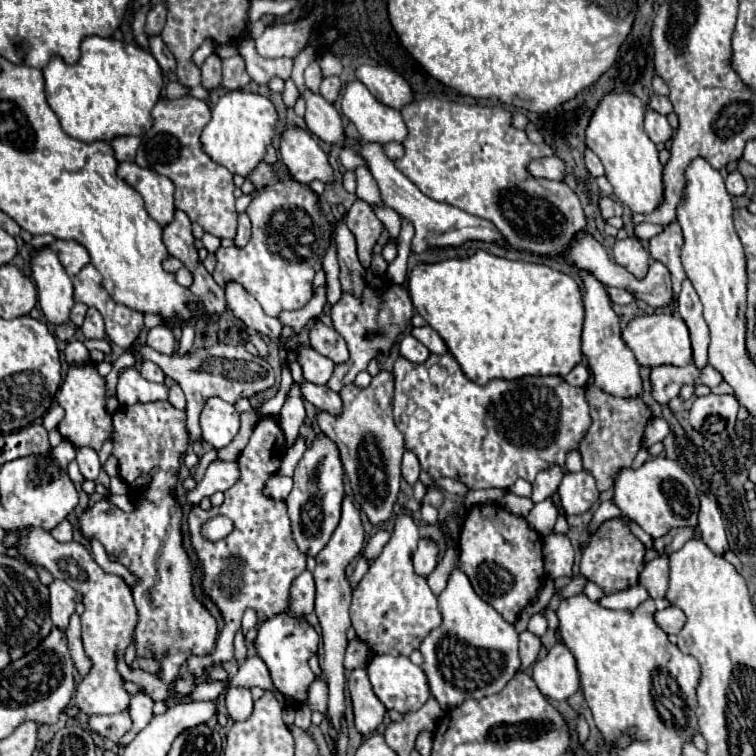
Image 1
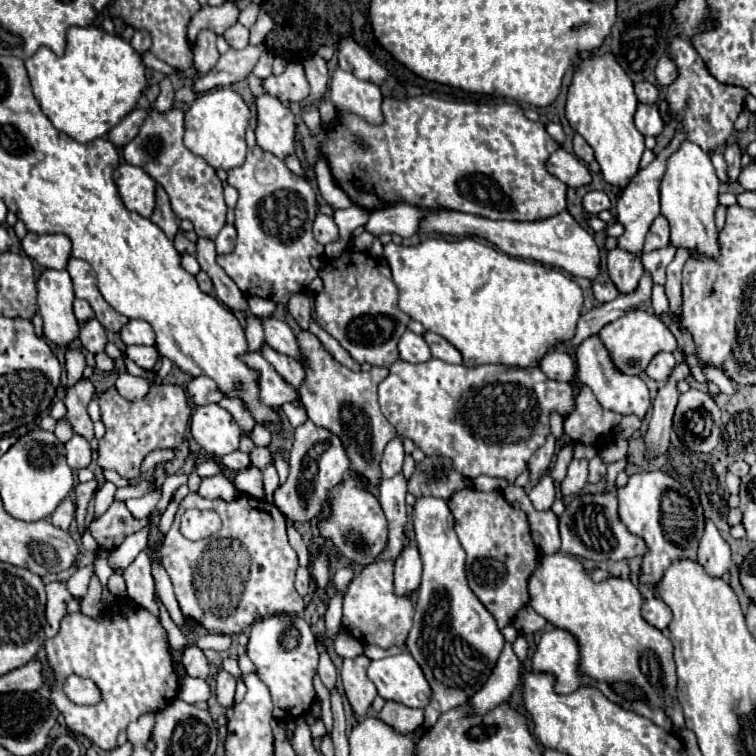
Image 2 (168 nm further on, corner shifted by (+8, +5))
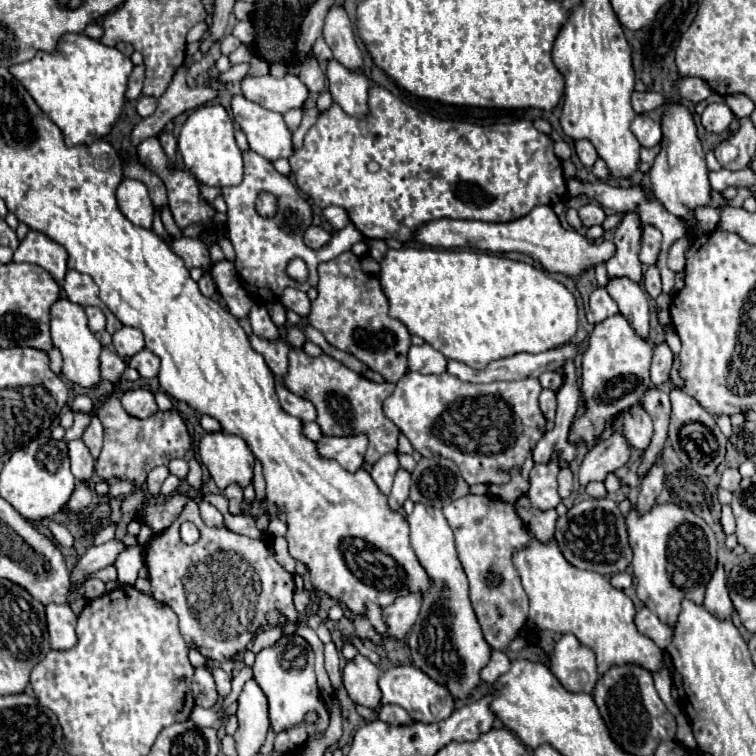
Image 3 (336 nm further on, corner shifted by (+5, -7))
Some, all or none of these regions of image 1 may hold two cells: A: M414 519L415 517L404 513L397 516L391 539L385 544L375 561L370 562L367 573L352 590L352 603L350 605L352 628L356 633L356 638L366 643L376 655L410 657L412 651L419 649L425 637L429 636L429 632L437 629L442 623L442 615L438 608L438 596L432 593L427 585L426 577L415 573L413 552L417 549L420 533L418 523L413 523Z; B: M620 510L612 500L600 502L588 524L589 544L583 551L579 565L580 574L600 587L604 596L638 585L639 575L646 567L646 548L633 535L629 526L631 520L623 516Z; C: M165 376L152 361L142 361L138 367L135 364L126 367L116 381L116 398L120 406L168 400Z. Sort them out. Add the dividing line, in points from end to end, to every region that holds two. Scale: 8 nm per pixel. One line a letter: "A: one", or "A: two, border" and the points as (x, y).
A: one
B: two, border (622, 516), (606, 519), (589, 535)
C: two, border (138, 367), (138, 372), (148, 380), (163, 382)

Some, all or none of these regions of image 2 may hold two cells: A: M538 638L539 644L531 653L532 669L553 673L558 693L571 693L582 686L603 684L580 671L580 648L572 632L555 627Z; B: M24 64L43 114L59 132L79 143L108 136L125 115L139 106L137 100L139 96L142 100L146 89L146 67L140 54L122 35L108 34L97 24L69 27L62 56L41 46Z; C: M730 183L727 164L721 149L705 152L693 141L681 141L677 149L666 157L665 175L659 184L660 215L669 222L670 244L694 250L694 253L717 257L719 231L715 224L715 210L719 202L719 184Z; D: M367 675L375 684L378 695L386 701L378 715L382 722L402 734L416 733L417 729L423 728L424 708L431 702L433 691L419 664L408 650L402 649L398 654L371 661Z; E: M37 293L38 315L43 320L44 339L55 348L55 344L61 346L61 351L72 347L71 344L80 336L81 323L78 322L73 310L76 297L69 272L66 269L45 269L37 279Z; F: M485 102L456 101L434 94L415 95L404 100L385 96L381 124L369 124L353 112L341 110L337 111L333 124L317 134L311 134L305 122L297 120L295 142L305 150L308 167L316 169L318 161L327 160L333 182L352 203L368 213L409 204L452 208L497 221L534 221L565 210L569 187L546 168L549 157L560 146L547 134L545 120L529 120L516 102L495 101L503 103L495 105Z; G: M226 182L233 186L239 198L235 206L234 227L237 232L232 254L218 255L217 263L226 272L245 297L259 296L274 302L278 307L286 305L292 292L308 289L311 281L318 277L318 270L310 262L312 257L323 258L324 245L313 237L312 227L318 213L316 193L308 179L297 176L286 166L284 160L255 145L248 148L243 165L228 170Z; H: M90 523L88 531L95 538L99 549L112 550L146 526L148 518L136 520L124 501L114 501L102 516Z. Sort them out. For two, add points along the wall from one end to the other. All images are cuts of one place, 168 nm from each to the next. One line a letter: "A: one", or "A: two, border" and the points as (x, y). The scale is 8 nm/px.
A: one
B: one
C: two, border (710, 153), (710, 162), (720, 182)
D: two, border (386, 701), (392, 699), (410, 707), (420, 707), (423, 709)
E: one
F: one
G: one
H: one

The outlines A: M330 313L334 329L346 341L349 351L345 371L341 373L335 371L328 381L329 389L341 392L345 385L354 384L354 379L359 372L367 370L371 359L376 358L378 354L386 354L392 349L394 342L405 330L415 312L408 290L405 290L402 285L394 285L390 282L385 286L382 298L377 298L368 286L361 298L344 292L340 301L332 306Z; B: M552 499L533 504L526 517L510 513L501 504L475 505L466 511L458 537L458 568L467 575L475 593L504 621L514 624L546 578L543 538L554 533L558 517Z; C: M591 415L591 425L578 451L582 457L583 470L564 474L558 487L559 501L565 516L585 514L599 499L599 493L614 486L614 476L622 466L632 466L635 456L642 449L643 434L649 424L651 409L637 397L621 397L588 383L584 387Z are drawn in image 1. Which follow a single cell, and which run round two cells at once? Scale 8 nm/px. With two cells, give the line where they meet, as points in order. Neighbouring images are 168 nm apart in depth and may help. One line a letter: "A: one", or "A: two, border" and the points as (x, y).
A: one
B: two, border (524, 517), (525, 522), (542, 538)
C: two, border (583, 470), (592, 476), (595, 486), (600, 491)

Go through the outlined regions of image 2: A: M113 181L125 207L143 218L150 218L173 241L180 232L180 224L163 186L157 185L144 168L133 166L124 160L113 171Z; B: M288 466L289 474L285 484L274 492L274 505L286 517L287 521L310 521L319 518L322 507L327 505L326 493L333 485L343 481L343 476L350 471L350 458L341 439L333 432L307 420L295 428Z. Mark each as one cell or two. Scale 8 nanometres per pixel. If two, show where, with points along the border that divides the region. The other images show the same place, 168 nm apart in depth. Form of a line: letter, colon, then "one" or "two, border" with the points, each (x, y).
A: two, border (156, 184), (154, 189), (154, 207), (150, 217)
B: one

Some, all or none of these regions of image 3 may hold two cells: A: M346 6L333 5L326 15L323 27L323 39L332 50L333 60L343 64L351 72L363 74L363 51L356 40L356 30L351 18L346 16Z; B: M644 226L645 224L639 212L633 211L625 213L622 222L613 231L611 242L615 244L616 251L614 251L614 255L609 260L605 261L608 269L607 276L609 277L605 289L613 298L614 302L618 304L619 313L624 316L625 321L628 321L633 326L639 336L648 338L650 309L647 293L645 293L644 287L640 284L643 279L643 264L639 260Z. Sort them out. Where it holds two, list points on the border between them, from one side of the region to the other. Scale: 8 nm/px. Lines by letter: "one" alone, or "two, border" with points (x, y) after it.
A: one
B: two, border (609, 278), (626, 275), (639, 283)

